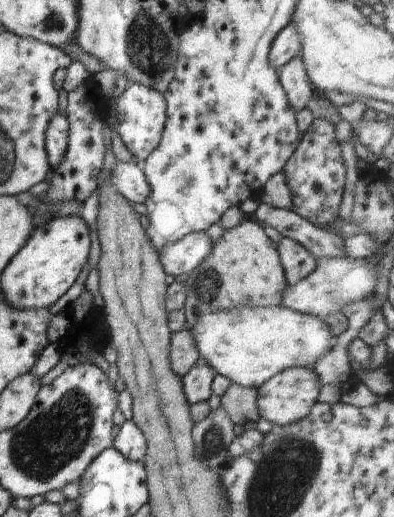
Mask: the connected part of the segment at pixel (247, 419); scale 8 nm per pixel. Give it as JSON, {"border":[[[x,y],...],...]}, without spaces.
{"border":[[[232,383],[221,397],[221,406],[233,422],[245,427],[257,423],[260,418],[257,407],[257,389]]]}

